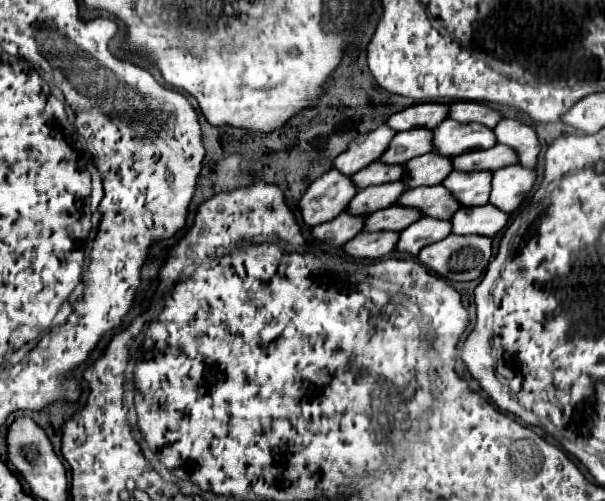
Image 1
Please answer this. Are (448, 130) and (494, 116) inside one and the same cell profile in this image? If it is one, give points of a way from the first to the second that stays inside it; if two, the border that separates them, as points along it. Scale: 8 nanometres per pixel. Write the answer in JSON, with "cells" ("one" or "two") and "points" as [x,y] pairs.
{"cells":"two","points":[[448,118],[453,119],[454,121],[457,121],[461,124],[477,123],[480,125],[485,125],[486,127],[488,127],[488,129],[494,130]]}

